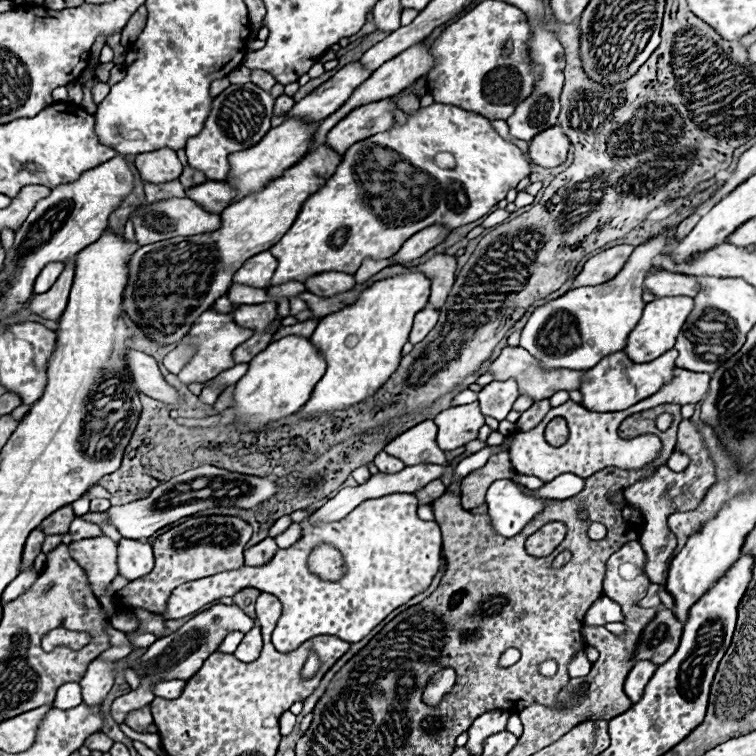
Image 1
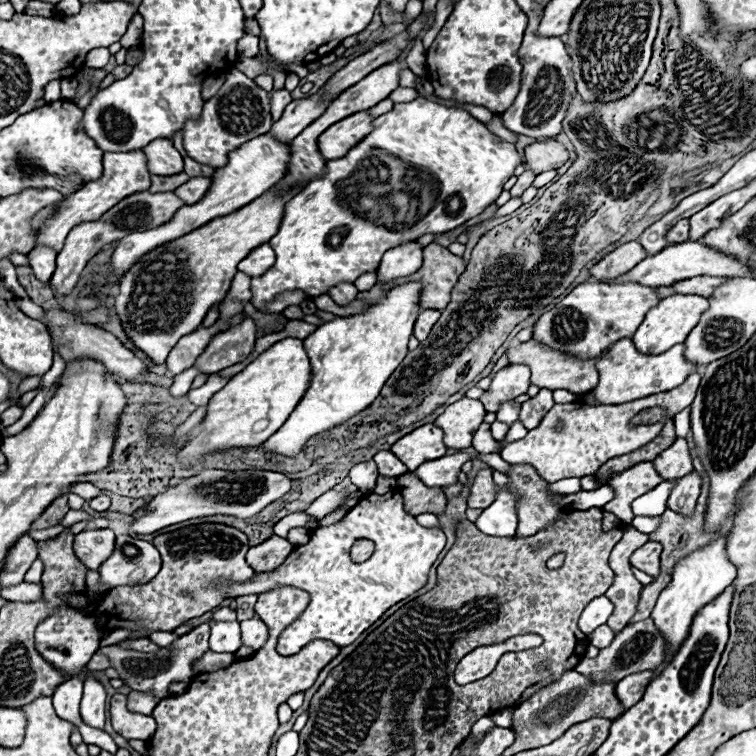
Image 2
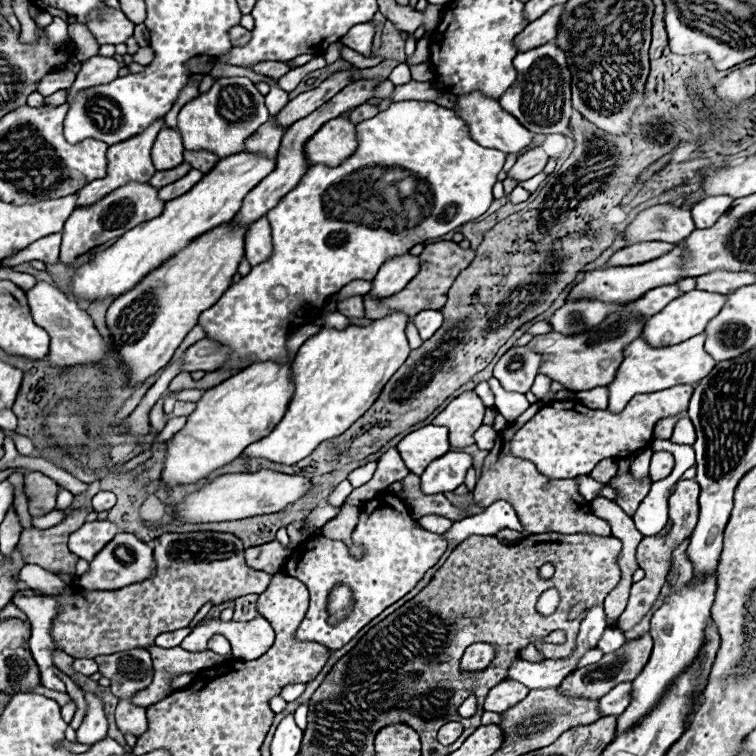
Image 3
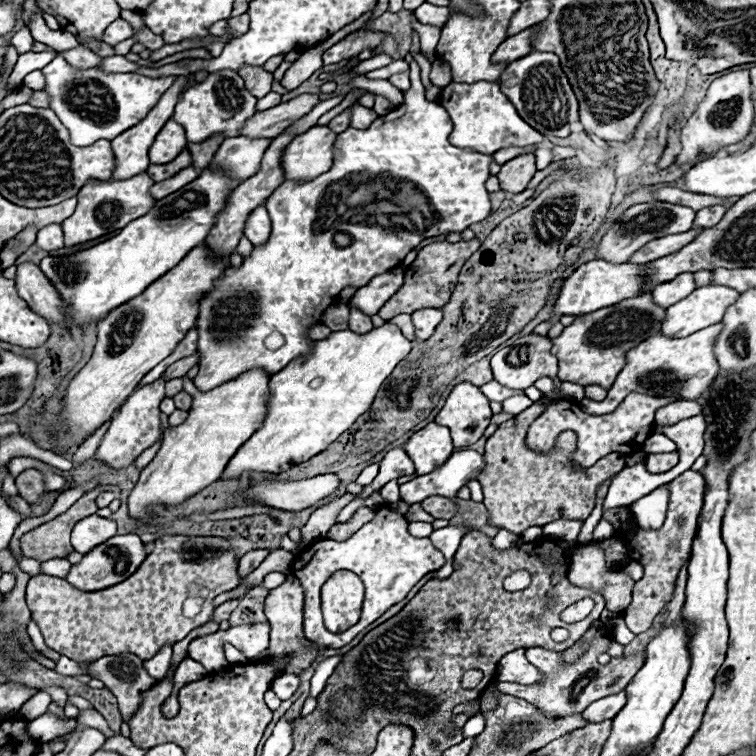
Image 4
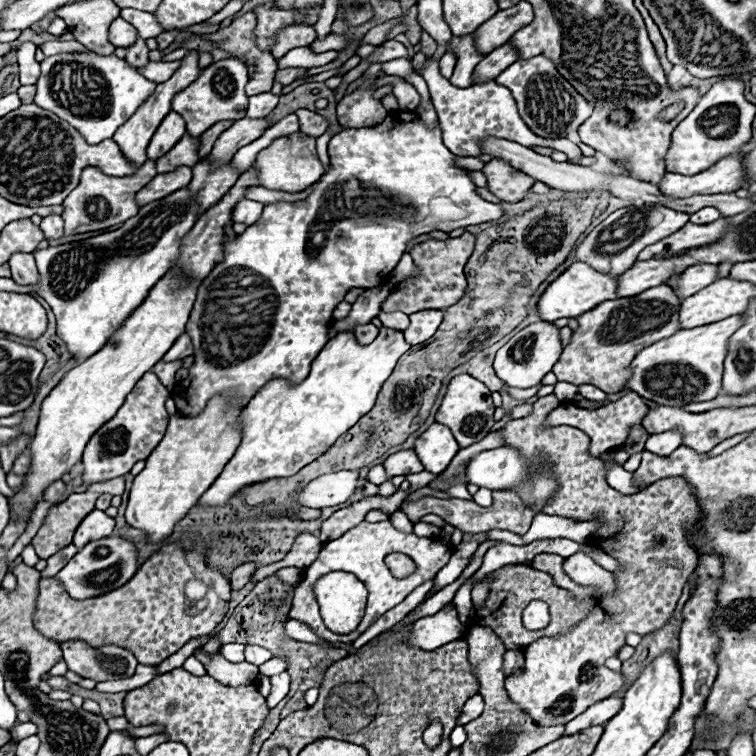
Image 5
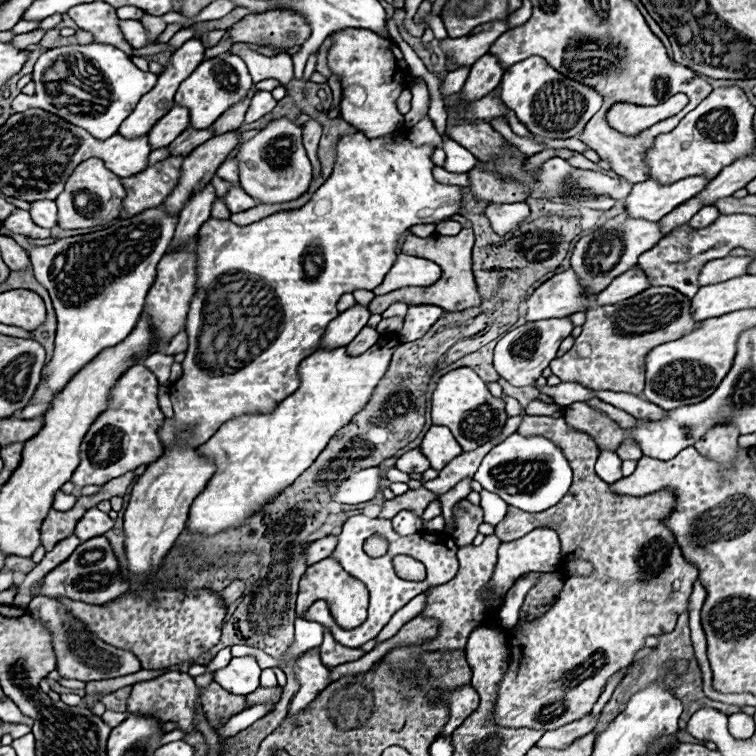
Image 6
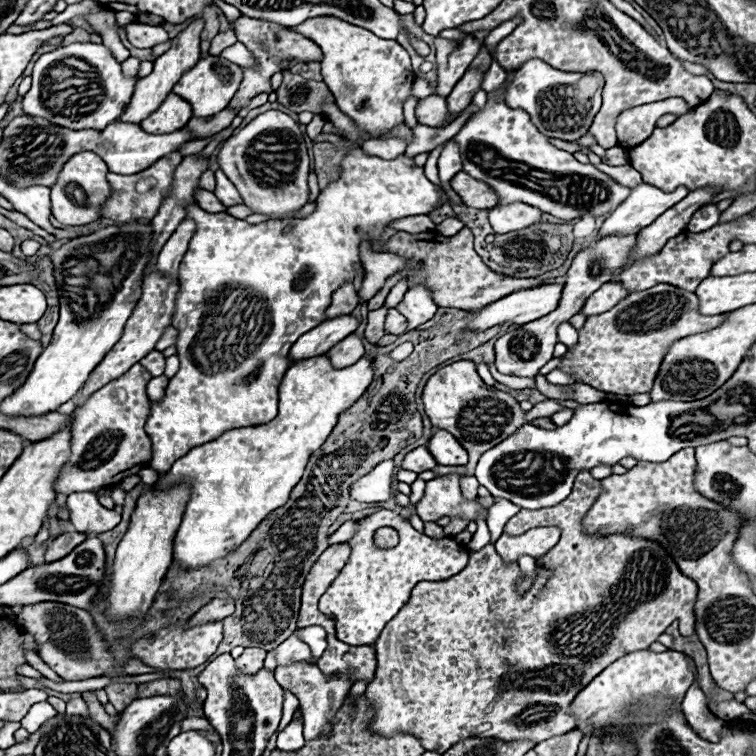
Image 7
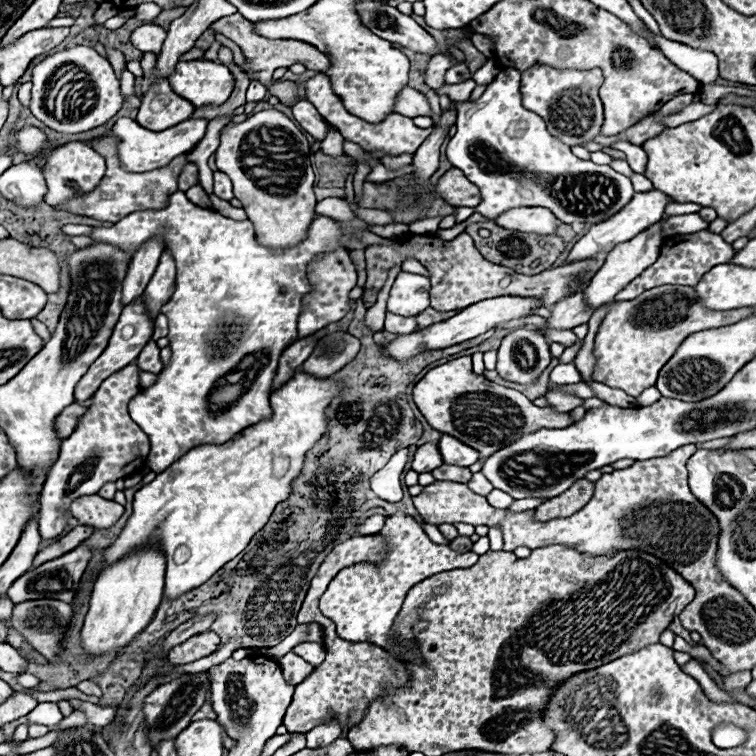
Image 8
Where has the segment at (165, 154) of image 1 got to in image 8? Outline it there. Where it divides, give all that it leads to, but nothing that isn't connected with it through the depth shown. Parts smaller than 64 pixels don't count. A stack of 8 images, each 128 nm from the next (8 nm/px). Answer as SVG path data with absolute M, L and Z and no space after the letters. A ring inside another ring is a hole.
M160 80L142 98L136 122L148 130L164 130L188 120L192 112L194 106L188 100L174 94L168 86L168 80Z

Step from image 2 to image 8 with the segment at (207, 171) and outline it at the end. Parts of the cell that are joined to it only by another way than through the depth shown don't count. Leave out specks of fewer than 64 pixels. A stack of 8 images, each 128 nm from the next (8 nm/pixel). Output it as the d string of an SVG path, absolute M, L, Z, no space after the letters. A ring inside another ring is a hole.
M238 12L232 14L232 16L226 16L226 18L220 18L216 20L212 26L210 26L214 32L220 32L224 34L226 38L230 38L232 42L236 42L240 48L242 48L242 54L248 62L248 70L242 68L248 78L254 82L260 82L264 84L267 90L271 92L272 96L277 97L281 103L292 106L293 103L298 98L298 87L288 86L288 85L273 85L272 87L272 75L274 71L278 68L288 68L291 65L297 63L302 63L308 70L314 70L316 72L326 72L330 66L328 62L328 56L324 52L320 52L316 46L308 44L308 42L302 42L302 40L270 40L270 38L264 38L260 34L256 34L254 30L254 24L244 20Z

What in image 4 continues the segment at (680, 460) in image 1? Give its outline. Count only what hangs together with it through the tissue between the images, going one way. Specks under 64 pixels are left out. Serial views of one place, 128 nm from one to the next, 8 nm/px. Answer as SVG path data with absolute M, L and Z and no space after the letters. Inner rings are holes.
M678 452L672 454L650 454L646 458L646 468L652 474L662 474L668 472L670 468L674 468L678 464Z

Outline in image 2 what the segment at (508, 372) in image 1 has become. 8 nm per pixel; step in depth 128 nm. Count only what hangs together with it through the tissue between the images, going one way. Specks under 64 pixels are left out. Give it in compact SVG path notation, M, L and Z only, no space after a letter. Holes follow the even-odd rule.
M528 340L516 348L508 350L508 362L510 364L524 364L530 368L532 378L530 382L538 388L548 388L548 390L568 390L572 394L586 394L598 384L598 372L596 372L596 358L592 360L574 360L568 358L560 352L552 352L550 348L544 348L536 344L534 340Z

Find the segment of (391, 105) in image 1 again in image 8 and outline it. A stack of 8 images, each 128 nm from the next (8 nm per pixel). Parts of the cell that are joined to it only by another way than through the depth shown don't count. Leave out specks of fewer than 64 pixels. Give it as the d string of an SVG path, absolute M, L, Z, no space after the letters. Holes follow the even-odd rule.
M262 110L244 122L228 128L220 136L220 146L214 152L216 156L216 168L230 176L234 184L234 196L242 202L242 208L246 210L248 218L254 222L258 242L262 242L268 248L290 248L292 244L298 244L298 240L304 238L308 232L308 224L314 220L314 172L310 164L310 144L306 136L298 130L298 126L282 112L278 110Z

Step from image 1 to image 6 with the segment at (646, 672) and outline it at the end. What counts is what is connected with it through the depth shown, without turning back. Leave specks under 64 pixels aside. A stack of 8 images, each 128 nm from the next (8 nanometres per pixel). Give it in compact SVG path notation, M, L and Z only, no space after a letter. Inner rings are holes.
M584 716L580 720L574 720L562 728L556 728L556 730L548 730L542 738L540 738L540 748L566 748L572 740L592 732L596 728L596 722L598 722L600 716Z

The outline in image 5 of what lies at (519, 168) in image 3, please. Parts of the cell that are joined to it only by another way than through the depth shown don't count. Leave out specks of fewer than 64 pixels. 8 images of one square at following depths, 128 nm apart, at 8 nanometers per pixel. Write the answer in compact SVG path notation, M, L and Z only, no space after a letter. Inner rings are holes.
M490 160L482 170L488 178L488 190L504 202L518 202L532 188L534 180L512 168L506 160Z

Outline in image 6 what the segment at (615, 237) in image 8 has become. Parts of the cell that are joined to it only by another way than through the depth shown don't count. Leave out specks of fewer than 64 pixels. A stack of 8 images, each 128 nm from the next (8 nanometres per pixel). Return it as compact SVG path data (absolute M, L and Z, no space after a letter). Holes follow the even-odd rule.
M690 176L668 186L658 184L656 180L634 184L632 194L626 198L626 214L646 220L660 220L682 202L700 194L708 184L710 178L706 176Z

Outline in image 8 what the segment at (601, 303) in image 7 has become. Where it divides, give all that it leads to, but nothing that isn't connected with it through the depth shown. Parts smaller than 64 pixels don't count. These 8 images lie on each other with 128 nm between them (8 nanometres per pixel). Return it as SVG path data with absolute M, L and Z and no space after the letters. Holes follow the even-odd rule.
M578 292L574 296L566 296L564 300L560 300L554 306L552 316L546 322L554 330L570 330L570 328L574 328L578 324L586 324L596 310L598 308L588 306L586 294Z

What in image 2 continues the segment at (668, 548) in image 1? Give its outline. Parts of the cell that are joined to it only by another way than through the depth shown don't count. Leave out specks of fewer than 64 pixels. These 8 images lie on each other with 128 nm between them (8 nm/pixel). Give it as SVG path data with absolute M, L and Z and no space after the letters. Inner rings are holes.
M690 472L682 478L674 480L674 488L668 496L668 508L682 514L692 514L696 500L700 496L702 476L698 472ZM648 540L642 548L638 548L630 556L630 562L632 562L634 568L638 568L638 570L656 578L658 570L660 570L660 554L662 554L662 544Z

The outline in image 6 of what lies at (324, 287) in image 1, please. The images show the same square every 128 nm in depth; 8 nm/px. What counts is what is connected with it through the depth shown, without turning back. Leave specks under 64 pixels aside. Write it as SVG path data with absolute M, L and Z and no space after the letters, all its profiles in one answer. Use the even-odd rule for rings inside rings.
M366 326L366 328L362 328L362 332L346 346L346 350L348 350L348 354L350 356L358 356L358 354L362 354L362 352L366 352L370 346L374 346L376 344L376 340L378 340L378 332L372 328L372 326Z

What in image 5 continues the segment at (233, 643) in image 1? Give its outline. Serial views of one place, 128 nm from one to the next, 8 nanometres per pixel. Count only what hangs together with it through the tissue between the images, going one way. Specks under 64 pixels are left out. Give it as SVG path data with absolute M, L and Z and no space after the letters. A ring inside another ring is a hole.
M224 644L222 646L222 656L232 663L244 661L244 644Z

